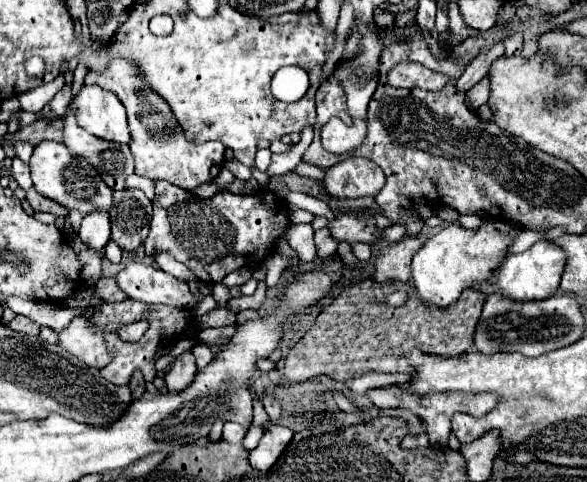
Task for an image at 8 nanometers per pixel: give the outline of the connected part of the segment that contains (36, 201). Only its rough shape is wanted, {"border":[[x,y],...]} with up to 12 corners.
{"border":[[35,188],[27,190],[27,200],[35,212],[55,216],[69,214],[65,206],[41,196]]}

